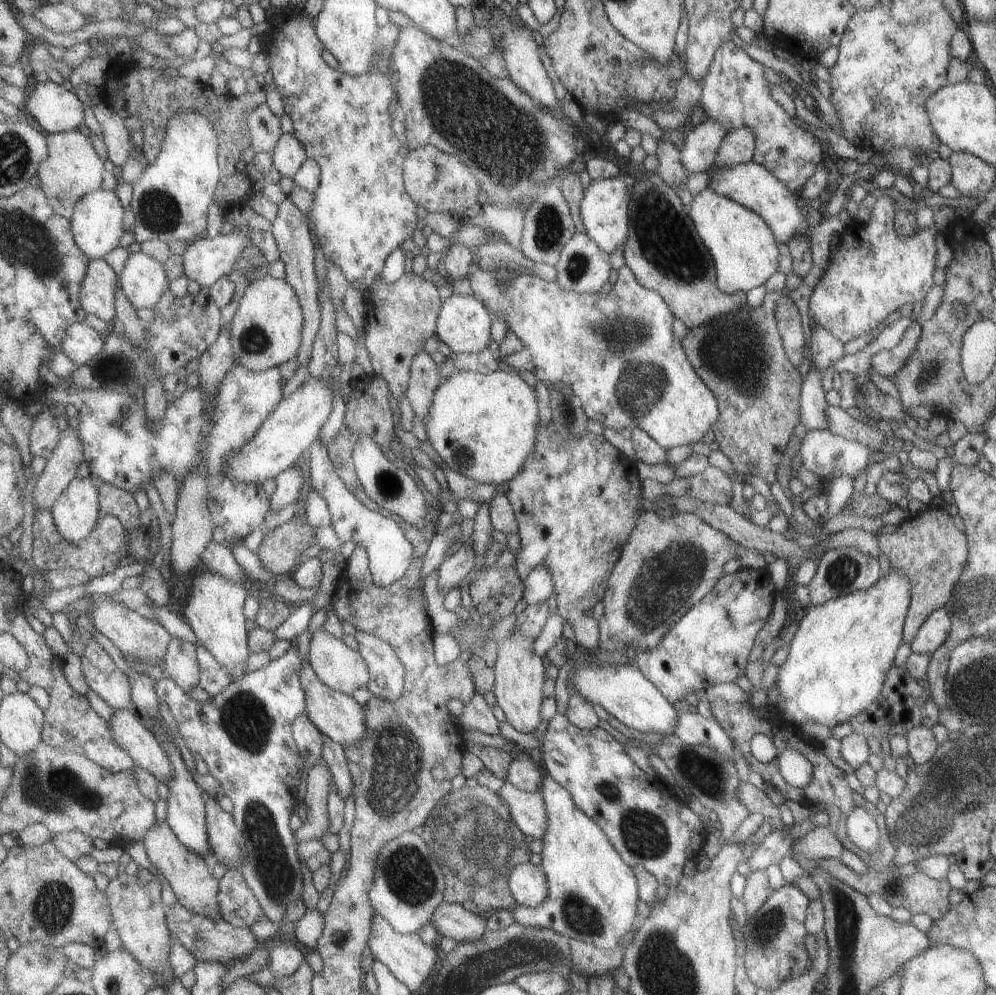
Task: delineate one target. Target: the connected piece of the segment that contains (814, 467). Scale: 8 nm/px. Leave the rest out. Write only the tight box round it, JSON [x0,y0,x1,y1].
[801,428,873,486]

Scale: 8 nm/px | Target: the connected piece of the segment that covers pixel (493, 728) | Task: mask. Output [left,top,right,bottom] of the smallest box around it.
[458,693,499,734]

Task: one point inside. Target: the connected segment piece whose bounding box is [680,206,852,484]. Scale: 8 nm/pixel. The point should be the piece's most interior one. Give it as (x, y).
(739, 356)

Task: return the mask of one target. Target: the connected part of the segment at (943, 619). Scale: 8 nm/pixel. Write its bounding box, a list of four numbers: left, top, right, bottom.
[909,607,950,654]

